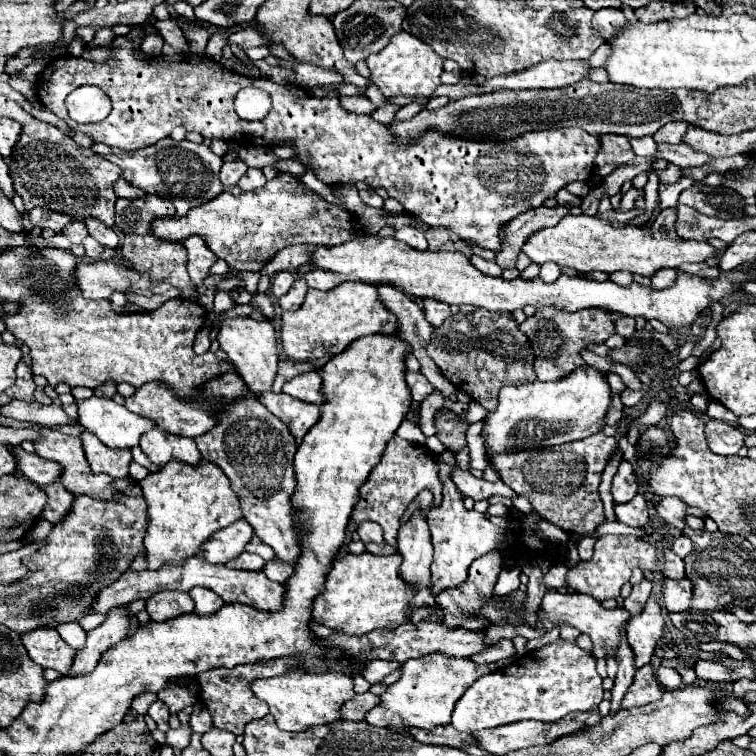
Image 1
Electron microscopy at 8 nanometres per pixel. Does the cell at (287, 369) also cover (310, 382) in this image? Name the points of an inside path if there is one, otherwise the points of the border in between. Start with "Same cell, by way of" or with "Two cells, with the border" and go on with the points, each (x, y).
Two cells, with the border (282, 393), (282, 388), (286, 382), (289, 382), (296, 376), (300, 376), (300, 374), (315, 370)

